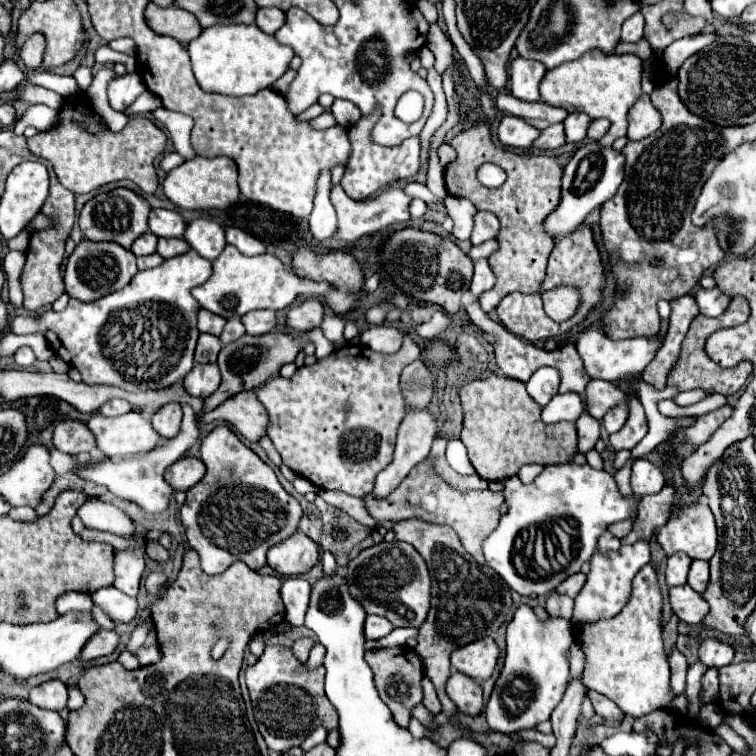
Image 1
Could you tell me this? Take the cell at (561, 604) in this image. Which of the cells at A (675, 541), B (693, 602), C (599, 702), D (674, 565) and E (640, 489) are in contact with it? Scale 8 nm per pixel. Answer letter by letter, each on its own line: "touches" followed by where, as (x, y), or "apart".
A: apart
B: apart
C: apart
D: apart
E: apart

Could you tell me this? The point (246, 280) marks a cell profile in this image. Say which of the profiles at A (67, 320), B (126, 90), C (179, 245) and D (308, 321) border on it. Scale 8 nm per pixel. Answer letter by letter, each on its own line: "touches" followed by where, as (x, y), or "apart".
A: touches (200, 284)
B: apart
C: apart
D: touches (301, 298)

